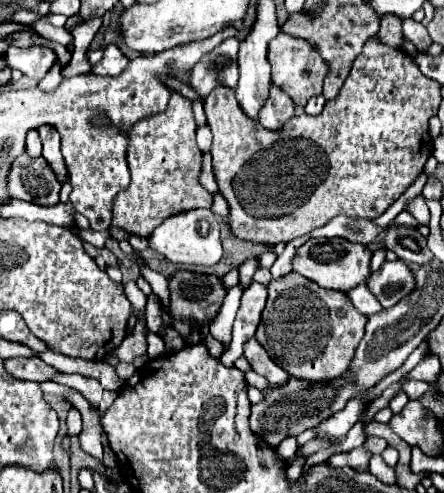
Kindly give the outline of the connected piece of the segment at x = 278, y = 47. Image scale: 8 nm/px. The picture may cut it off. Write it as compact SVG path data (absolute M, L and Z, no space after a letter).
M278 33L268 47L268 63L272 65L272 83L286 95L290 95L296 105L304 107L310 97L322 93L322 81L328 75L328 63L322 59L318 47L314 47L306 39Z

